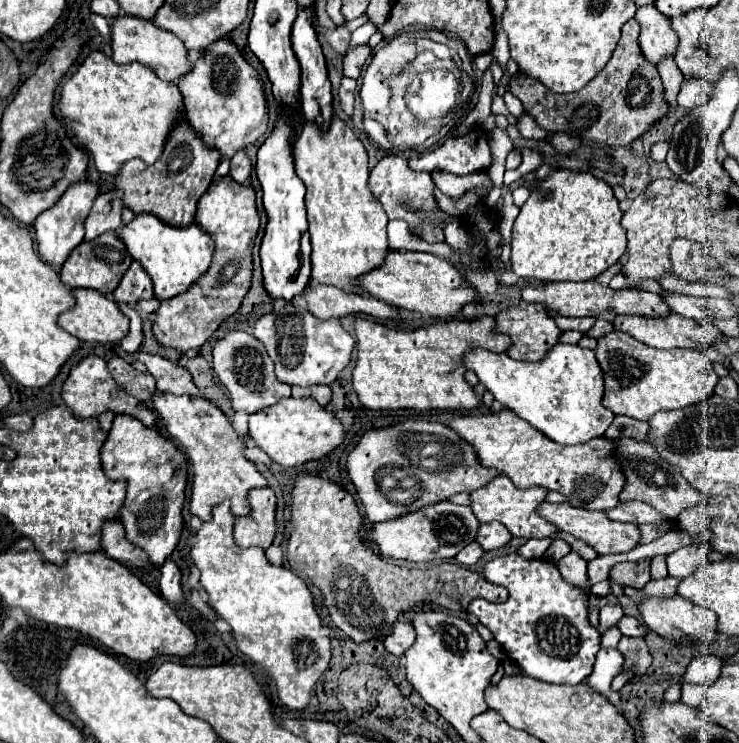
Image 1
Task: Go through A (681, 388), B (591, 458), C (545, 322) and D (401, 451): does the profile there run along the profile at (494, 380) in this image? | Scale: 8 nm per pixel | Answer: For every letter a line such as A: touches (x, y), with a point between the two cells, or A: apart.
A: touches (604, 384)
B: touches (545, 434)
C: touches (530, 361)
D: apart

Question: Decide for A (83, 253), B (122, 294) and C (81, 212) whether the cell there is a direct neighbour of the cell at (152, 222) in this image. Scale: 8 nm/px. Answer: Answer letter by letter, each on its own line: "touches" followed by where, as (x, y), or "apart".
A: touches (124, 245)
B: touches (148, 275)
C: apart

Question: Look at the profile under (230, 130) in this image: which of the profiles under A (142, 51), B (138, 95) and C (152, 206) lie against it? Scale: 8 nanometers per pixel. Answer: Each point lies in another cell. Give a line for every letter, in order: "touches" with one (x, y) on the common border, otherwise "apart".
A: touches (185, 74)
B: touches (182, 98)
C: touches (201, 138)

